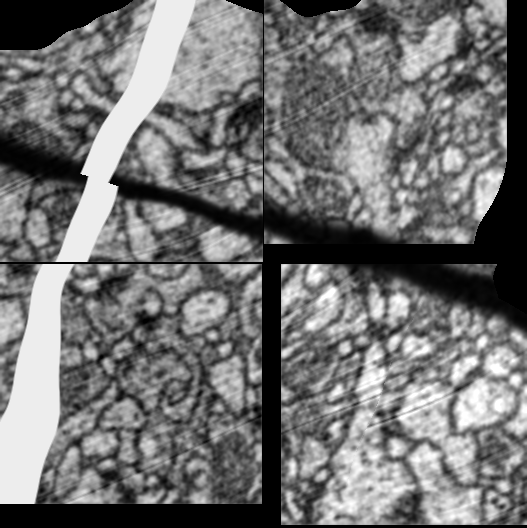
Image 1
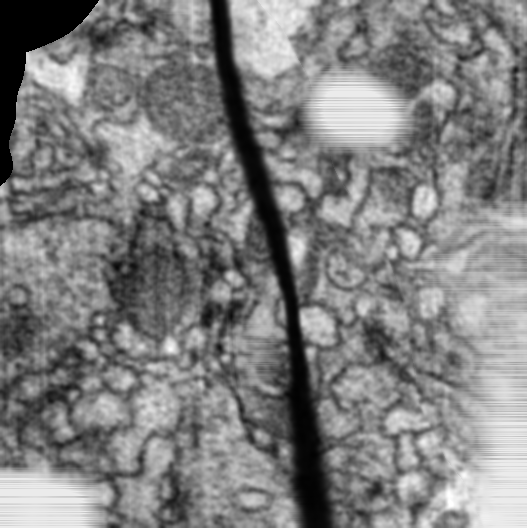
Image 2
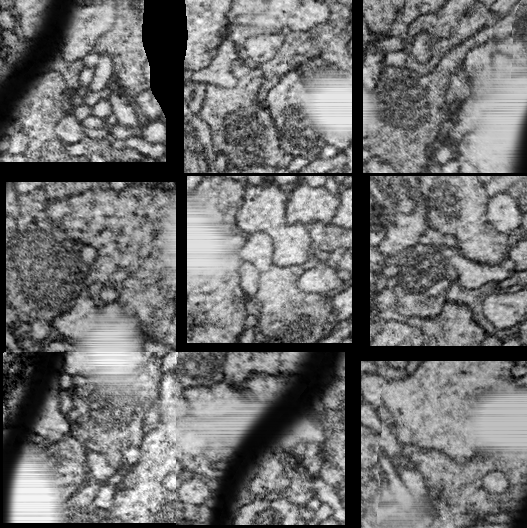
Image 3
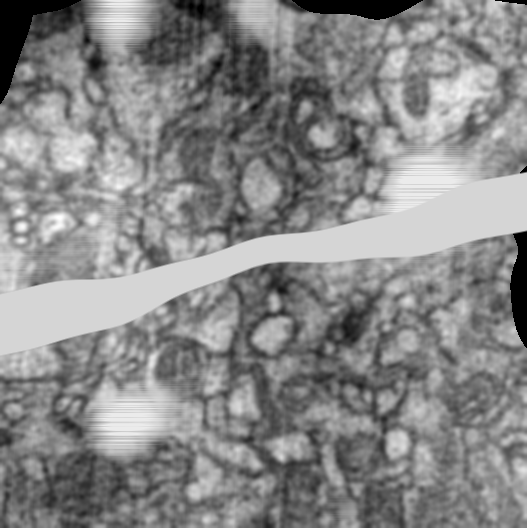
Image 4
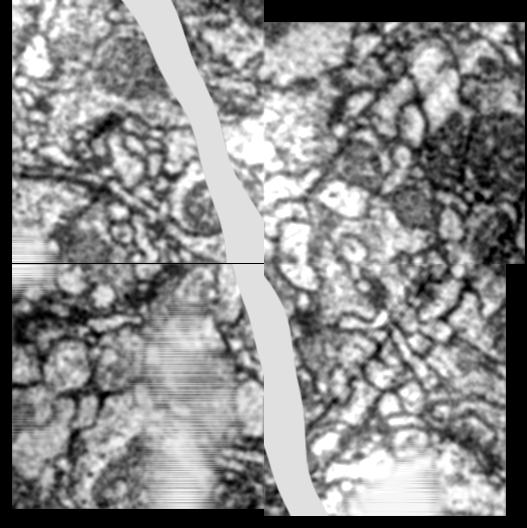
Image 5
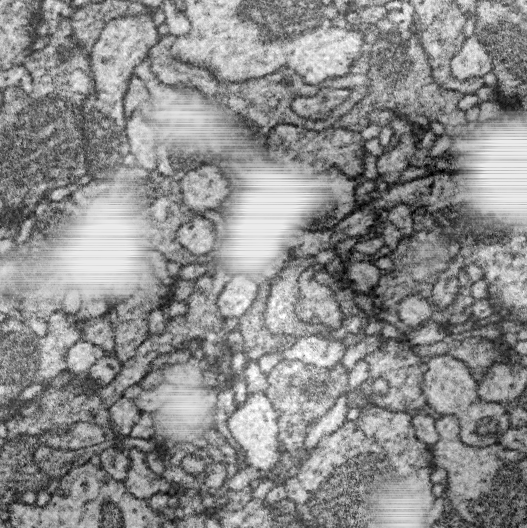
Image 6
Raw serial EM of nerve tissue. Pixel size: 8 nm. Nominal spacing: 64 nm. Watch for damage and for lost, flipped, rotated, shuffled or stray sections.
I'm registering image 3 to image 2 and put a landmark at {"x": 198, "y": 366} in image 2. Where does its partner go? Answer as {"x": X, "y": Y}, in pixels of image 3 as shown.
{"x": 17, "y": 350}

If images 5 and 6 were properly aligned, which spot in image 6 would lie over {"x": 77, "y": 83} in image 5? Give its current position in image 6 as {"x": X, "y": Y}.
{"x": 437, "y": 77}

